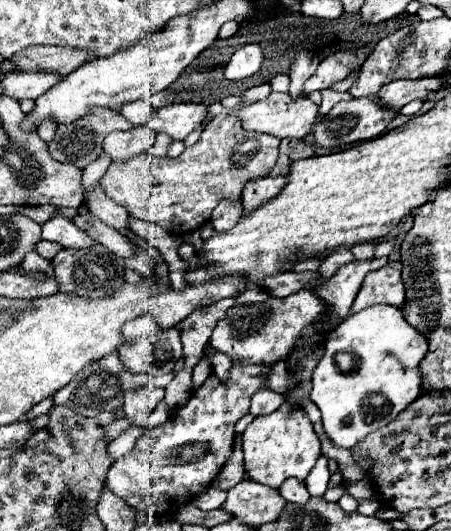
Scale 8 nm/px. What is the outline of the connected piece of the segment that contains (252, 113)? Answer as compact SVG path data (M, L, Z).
M272 92L266 100L256 102L252 106L246 106L246 108L236 108L240 104L238 96L228 96L222 100L222 104L226 108L232 108L232 112L238 112L240 118L244 118L244 128L254 130L254 132L274 134L276 138L306 138L308 134L312 134L312 128L320 116L318 106L310 98L304 96L296 102L292 102L290 94L280 94L280 92Z

